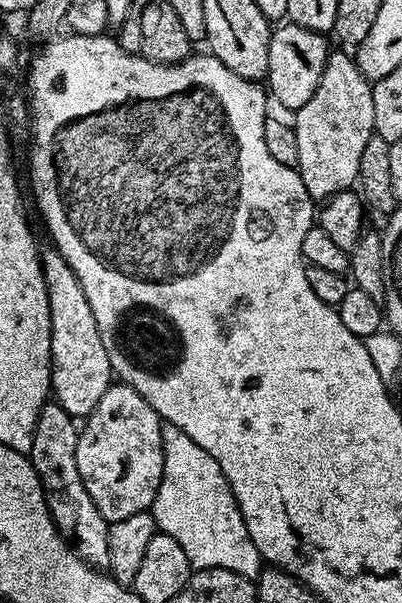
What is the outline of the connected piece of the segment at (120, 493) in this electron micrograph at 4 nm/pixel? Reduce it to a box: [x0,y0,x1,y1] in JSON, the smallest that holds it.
[76,384,164,522]

